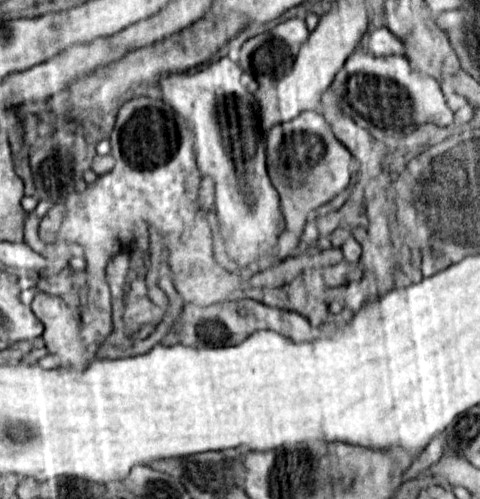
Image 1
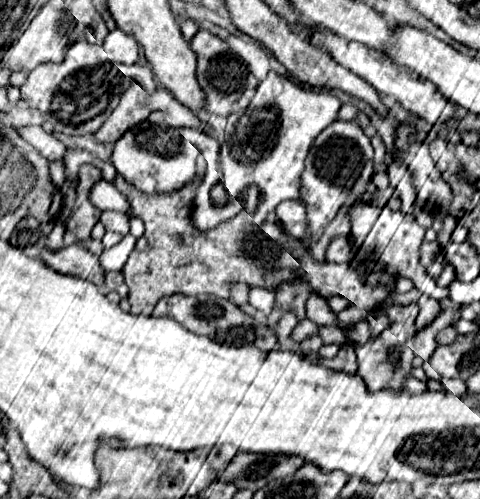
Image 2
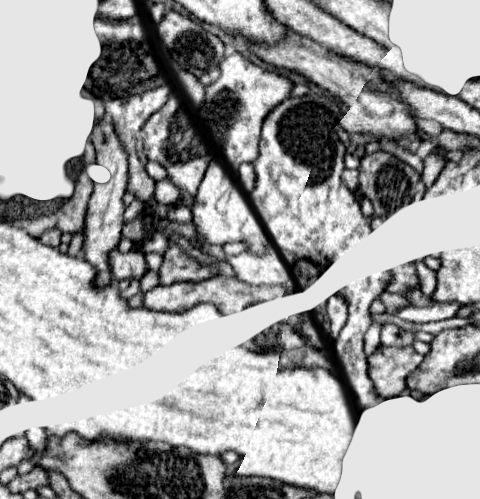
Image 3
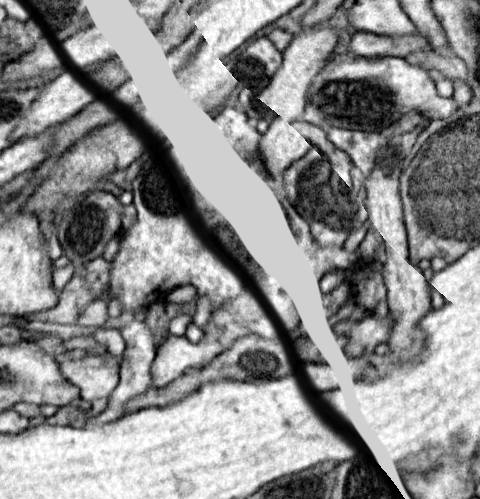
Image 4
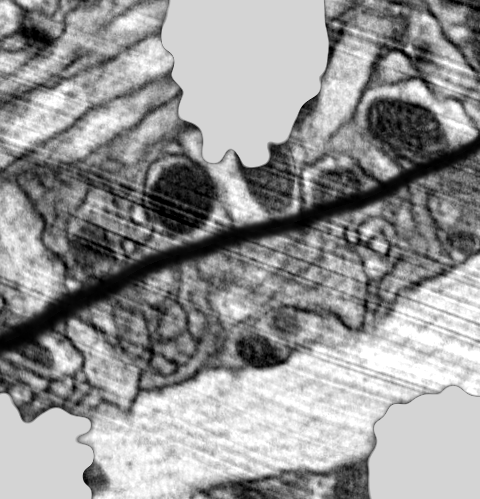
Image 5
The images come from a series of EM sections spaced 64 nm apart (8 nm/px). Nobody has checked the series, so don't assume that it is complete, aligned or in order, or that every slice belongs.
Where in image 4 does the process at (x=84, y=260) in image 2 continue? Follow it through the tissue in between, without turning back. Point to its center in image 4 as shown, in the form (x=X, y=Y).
(x=365, y=337)

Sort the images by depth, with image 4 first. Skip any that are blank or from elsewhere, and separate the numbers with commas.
4, 3, 1, 5, 2

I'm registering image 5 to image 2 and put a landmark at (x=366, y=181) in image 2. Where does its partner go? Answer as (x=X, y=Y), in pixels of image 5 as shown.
(x=155, y=219)

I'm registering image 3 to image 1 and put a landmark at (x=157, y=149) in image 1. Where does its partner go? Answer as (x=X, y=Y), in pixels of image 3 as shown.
(x=302, y=144)

